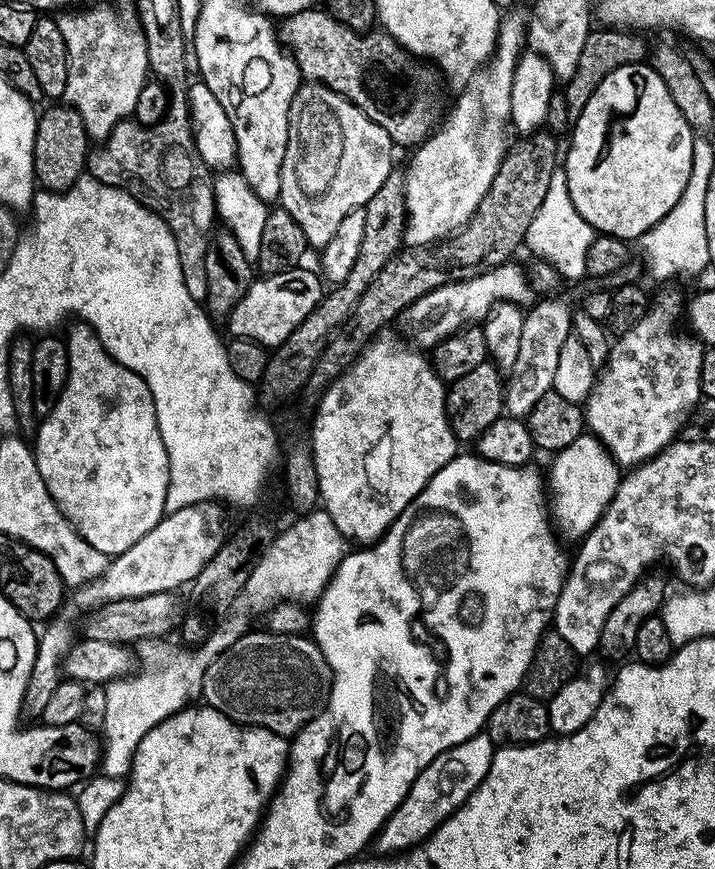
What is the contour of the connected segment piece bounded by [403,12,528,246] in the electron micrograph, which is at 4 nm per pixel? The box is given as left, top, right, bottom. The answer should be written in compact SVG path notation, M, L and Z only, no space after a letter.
M507 13L501 19L499 32L496 35L496 48L491 58L461 91L465 92L457 98L448 121L445 124L443 121L432 135L411 153L412 161L403 171L408 211L408 224L404 228L405 245L431 246L447 240L452 233L463 228L464 223L474 214L474 210L478 210L482 198L486 198L486 190L490 190L494 174L498 174L498 166L506 151L504 127L506 129L509 127L512 118L510 90L514 86L514 70L527 41L527 17L514 13Z

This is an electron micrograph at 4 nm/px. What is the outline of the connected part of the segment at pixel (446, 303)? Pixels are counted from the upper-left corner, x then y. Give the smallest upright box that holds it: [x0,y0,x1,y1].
[402,262,534,350]

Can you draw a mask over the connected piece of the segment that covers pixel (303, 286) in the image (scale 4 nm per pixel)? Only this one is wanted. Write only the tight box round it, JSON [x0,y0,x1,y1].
[226,266,326,350]

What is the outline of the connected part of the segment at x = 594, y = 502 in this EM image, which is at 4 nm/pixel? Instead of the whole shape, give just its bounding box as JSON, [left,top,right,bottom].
[546,434,622,541]

